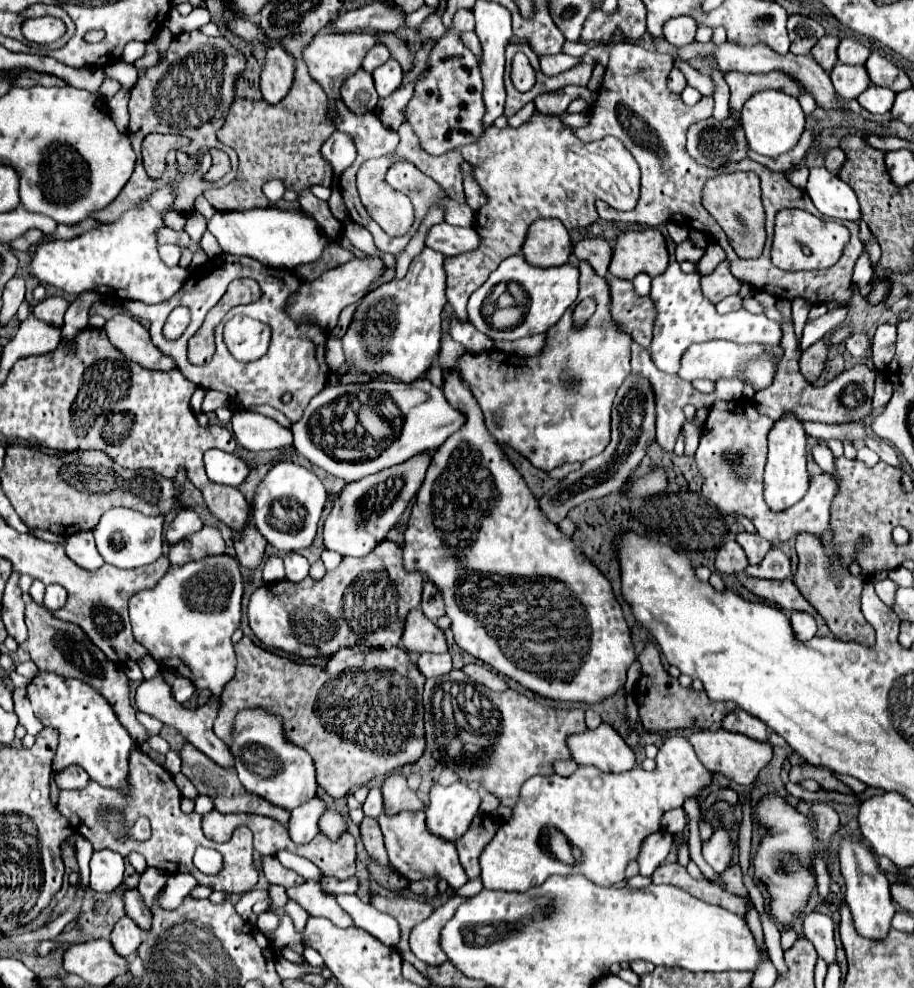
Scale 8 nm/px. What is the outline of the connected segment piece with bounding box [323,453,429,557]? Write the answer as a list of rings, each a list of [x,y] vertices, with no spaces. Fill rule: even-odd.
[[[427,453],[415,455],[409,461],[383,469],[375,475],[363,477],[361,481],[349,483],[333,501],[333,507],[323,525],[323,545],[327,549],[341,553],[343,557],[365,557],[381,541],[387,539],[387,533],[397,525],[399,517],[407,509],[409,501],[419,491],[425,471],[429,467]]]

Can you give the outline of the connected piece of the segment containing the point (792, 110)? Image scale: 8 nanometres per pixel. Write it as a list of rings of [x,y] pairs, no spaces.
[[[759,91],[753,97],[749,97],[749,101],[745,101],[741,109],[741,123],[743,123],[749,149],[767,157],[779,157],[781,153],[793,149],[793,145],[797,145],[805,129],[805,113],[799,101],[787,93]]]

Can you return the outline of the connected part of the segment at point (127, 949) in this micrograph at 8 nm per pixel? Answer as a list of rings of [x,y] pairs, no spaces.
[[[123,917],[117,921],[111,933],[111,945],[121,957],[133,955],[141,945],[141,929],[135,925],[131,917]]]

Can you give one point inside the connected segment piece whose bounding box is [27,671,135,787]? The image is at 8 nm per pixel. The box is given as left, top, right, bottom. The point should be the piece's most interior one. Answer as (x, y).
(89, 734)

